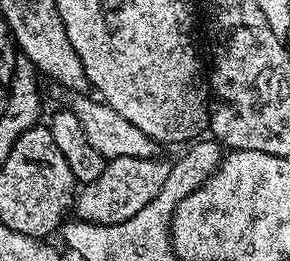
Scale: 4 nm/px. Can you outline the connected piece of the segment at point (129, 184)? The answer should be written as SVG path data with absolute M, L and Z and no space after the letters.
M158 156L108 160L101 175L78 190L73 206L74 216L94 225L112 225L133 219L133 215L137 215L137 211L141 211L141 207L152 201L161 187L165 187L165 179L169 179L171 165L161 160Z

